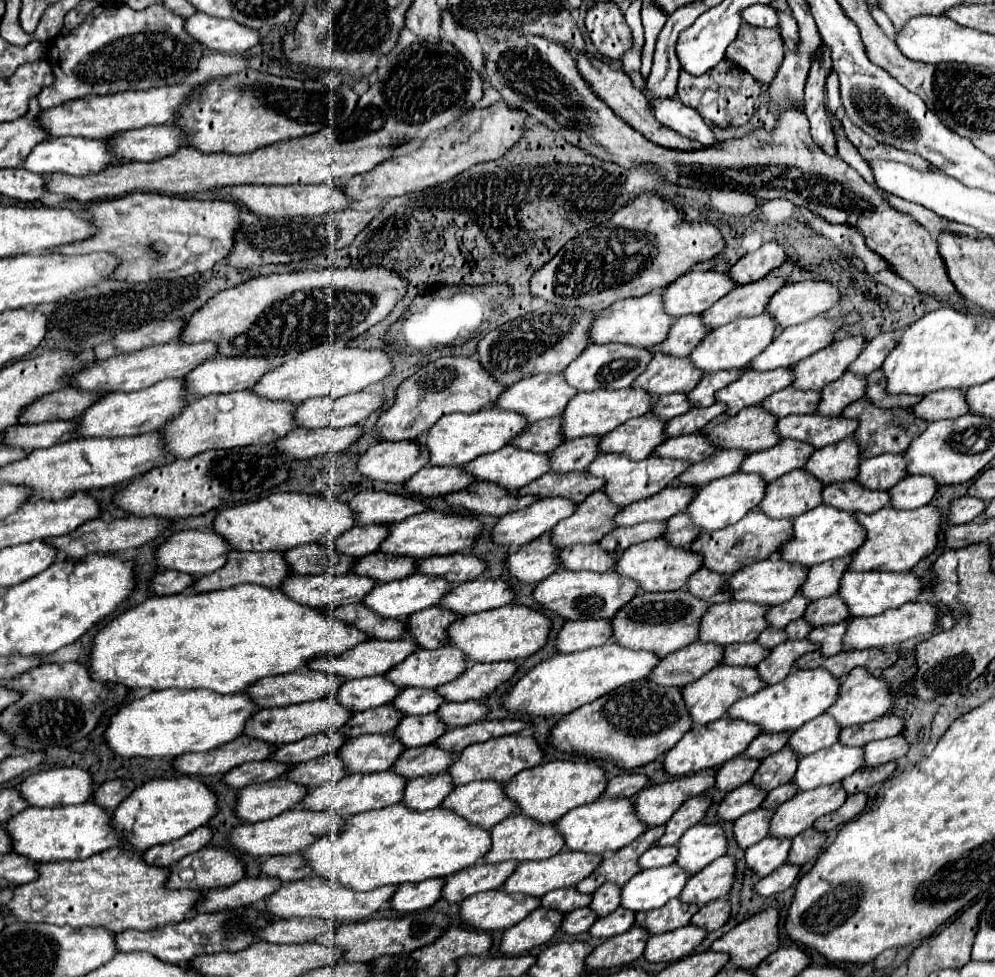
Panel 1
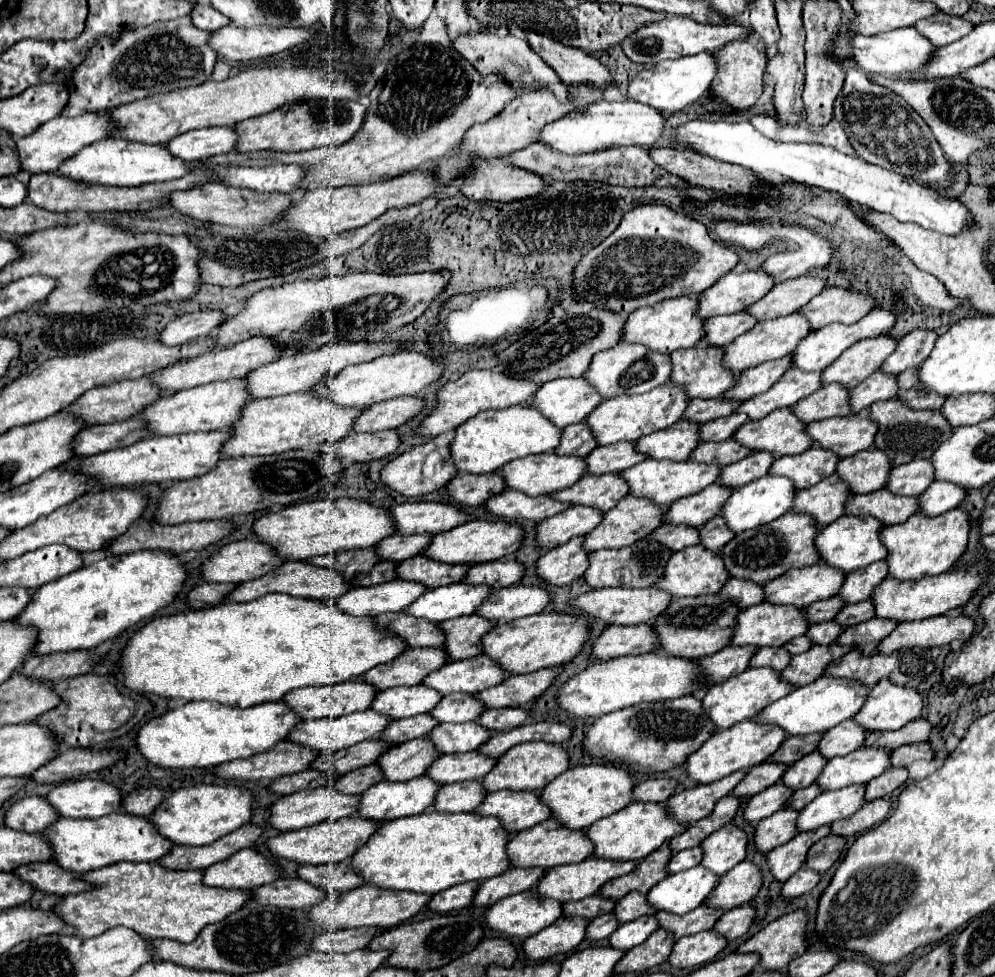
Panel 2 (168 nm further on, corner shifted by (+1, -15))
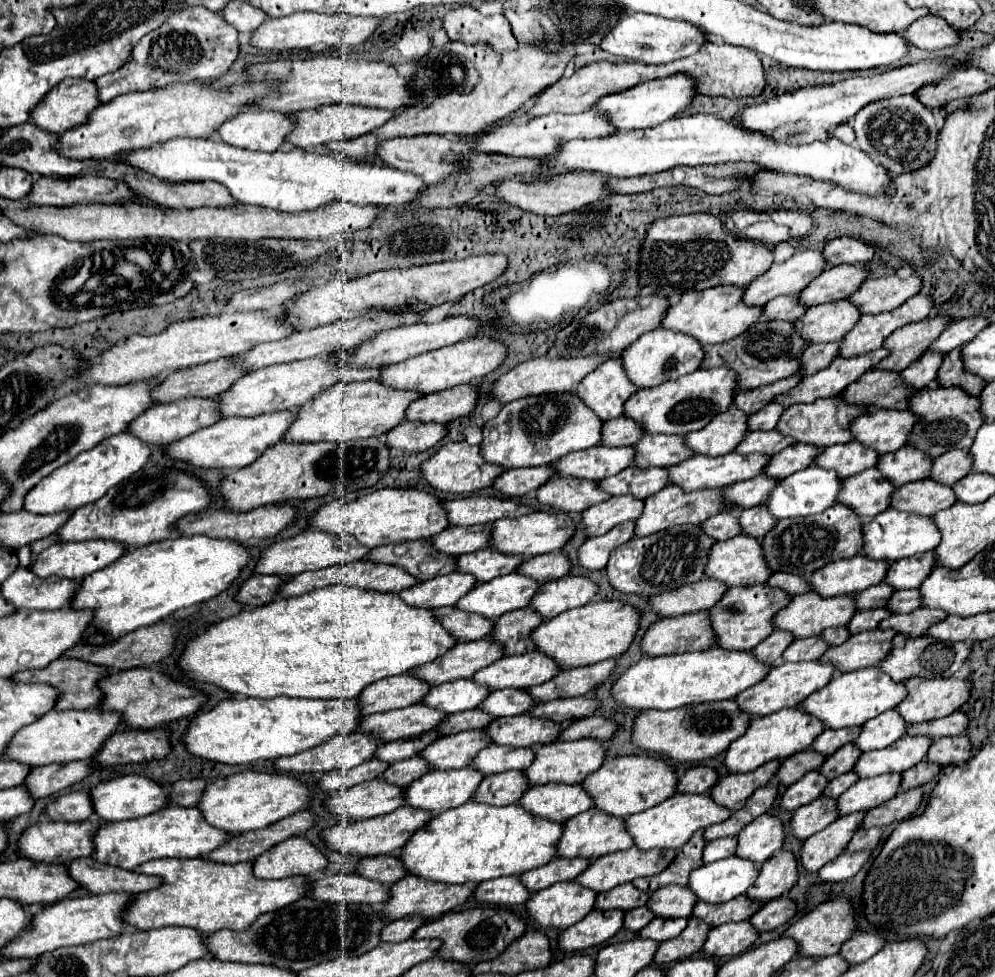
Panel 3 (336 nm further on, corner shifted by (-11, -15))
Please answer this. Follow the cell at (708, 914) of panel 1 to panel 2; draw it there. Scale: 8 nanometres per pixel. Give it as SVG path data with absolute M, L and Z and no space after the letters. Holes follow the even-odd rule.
M744 904L744 906L738 906L738 908L732 908L728 910L718 922L716 922L716 930L728 938L728 940L736 940L740 938L742 934L746 934L752 926L756 918L756 910L750 906L750 904Z

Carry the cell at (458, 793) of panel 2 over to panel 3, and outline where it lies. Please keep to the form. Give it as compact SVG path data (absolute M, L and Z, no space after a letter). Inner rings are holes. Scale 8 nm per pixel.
M508 770L500 774L486 776L476 788L472 800L484 802L490 806L508 806L514 804L524 790L528 790L528 782L520 770Z

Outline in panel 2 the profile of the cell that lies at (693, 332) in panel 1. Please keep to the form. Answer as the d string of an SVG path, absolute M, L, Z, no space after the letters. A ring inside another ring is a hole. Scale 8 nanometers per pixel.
M736 312L728 316L714 316L706 320L706 342L712 346L728 346L740 334L752 330L756 326L756 318L748 312Z

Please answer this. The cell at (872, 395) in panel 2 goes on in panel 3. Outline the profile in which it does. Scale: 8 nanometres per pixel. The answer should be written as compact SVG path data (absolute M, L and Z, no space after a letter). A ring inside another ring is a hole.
M924 354L916 362L912 362L906 370L900 372L900 380L904 380L906 386L910 384L912 390L926 388L936 378L936 370L938 370L940 362L942 362L942 356Z

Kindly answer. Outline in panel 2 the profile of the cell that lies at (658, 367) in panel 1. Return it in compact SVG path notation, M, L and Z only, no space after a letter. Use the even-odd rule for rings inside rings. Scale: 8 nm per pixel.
M686 348L676 350L672 356L672 374L670 382L682 384L690 398L718 398L732 384L736 376L722 366L724 348Z

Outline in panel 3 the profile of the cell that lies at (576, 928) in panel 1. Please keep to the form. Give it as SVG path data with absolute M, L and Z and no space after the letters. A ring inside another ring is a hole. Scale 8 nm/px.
M644 906L634 908L634 910L628 910L628 912L624 914L624 930L638 932L638 930L644 928L652 918L654 918L652 912L648 912L648 908L644 908Z

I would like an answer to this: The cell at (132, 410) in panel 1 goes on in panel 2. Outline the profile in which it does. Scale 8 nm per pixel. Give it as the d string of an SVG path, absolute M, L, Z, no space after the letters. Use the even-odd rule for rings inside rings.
M240 378L240 380L224 380L224 382L202 384L202 386L196 386L190 390L180 390L176 394L162 396L158 402L144 408L144 412L140 416L144 420L148 420L148 428L150 428L152 436L224 430L224 428L230 428L236 420L240 420L244 404L248 404L252 400L246 386L248 386L248 380Z

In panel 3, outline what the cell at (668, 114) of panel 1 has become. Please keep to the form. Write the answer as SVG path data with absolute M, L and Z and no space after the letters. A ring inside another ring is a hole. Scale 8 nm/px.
M596 108L580 112L580 114L548 114L540 118L532 118L524 124L504 124L490 134L478 138L474 150L476 152L500 152L508 156L524 156L524 158L542 158L542 156L556 156L560 144L568 140L592 140L616 134L616 126L608 120L606 114L600 114Z

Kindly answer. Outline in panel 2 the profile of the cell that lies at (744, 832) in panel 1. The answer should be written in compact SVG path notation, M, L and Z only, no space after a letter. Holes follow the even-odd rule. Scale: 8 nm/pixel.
M782 808L782 810L774 812L772 816L760 820L758 828L756 828L756 838L754 838L756 848L760 852L768 854L776 846L792 840L798 834L796 832L796 816L798 816L798 810Z

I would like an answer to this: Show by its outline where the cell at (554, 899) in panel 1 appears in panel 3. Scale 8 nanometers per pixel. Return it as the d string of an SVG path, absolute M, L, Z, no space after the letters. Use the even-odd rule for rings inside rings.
M622 884L622 886L616 886L604 894L600 894L596 898L596 904L594 908L596 910L632 910L636 906L640 906L640 896L642 892L636 890L632 884Z

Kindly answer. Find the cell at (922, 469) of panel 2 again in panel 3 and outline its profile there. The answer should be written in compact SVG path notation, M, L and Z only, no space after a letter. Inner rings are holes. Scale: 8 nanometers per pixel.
M964 450L944 452L942 456L934 458L930 478L938 484L952 486L956 480L960 480L962 476L966 476L970 472L970 464L972 464L970 456Z

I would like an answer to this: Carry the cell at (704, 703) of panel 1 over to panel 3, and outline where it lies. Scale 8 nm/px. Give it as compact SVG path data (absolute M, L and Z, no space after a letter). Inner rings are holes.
M784 662L778 664L774 668L768 670L768 674L754 686L746 688L744 692L740 692L734 700L738 702L738 706L750 716L766 716L772 712L778 712L782 708L792 708L798 706L800 700L804 700L808 694L812 694L814 690L820 690L824 684L830 682L830 678L834 676L834 668L832 664L820 664L820 662Z

